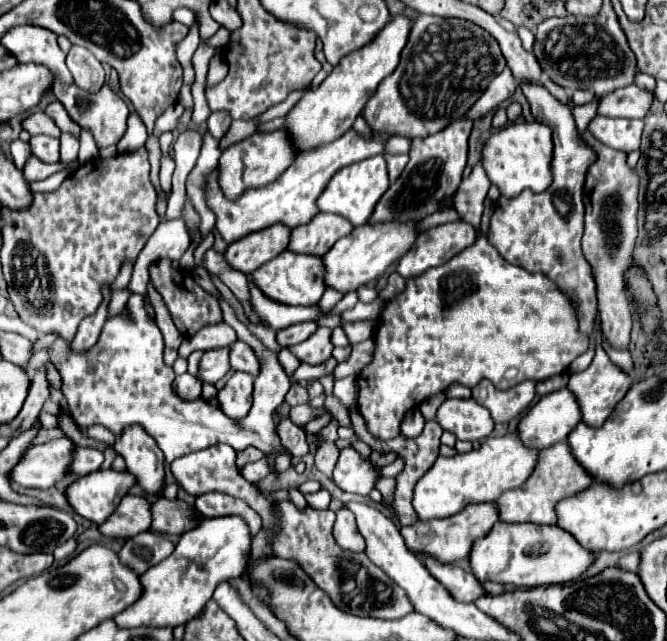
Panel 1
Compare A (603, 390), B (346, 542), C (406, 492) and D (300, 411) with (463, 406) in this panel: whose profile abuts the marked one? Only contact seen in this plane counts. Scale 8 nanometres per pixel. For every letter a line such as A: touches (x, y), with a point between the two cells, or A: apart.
A: apart
B: apart
C: touches (439, 425)
D: apart

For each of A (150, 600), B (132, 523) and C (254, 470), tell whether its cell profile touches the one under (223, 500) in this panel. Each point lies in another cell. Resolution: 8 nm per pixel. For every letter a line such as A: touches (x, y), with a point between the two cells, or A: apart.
A: touches (234, 514)
B: apart
C: apart

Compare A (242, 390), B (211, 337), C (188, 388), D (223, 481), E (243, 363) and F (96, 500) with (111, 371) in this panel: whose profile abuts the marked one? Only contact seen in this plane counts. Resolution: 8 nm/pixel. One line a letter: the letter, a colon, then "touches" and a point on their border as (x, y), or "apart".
A: touches (249, 409)
B: touches (231, 328)
C: touches (179, 395)
D: touches (206, 448)
E: touches (254, 353)
F: apart

